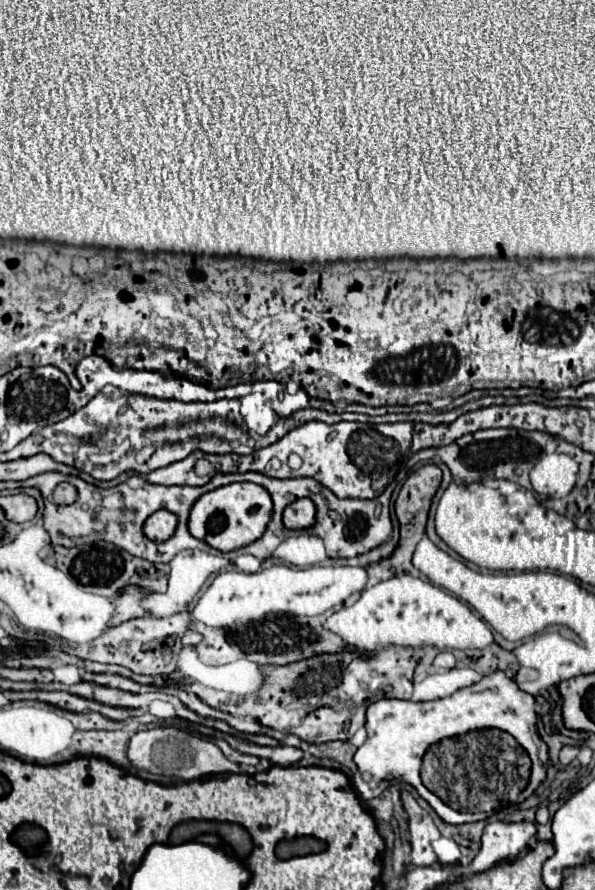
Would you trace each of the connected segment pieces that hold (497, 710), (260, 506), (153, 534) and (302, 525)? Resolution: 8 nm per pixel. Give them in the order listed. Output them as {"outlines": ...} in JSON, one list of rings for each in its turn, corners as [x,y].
{"outlines":[[[[495,671],[487,677],[483,677],[481,683],[475,683],[461,691],[455,691],[453,695],[449,695],[445,699],[419,701],[419,703],[403,701],[403,699],[379,699],[367,709],[365,727],[367,727],[369,739],[355,753],[355,763],[359,769],[353,777],[353,785],[359,793],[359,797],[363,801],[369,801],[369,799],[377,797],[371,793],[381,781],[395,781],[395,779],[405,781],[405,783],[411,783],[419,791],[419,795],[435,809],[435,813],[445,823],[461,825],[461,823],[485,820],[492,812],[455,811],[421,783],[419,769],[421,769],[423,755],[427,753],[427,749],[433,743],[439,743],[445,737],[463,735],[467,731],[475,731],[475,729],[483,729],[483,727],[487,727],[487,729],[497,727],[501,731],[511,733],[519,741],[519,745],[529,753],[533,767],[531,767],[531,781],[529,781],[527,789],[523,791],[523,795],[531,795],[545,781],[545,771],[547,771],[547,763],[549,763],[547,743],[535,731],[535,721],[537,721],[535,707],[537,707],[535,697],[521,691],[517,687],[517,683],[513,679],[509,679],[503,671]]],[[[231,483],[205,493],[191,511],[189,533],[219,551],[235,551],[257,541],[271,521],[273,501],[269,493],[255,483]]],[[[161,509],[145,521],[143,531],[151,541],[161,543],[161,541],[167,541],[175,533],[175,527],[177,527],[177,515],[167,509]]],[[[311,499],[293,501],[283,513],[283,525],[287,529],[309,529],[315,525],[315,503]]]]}

